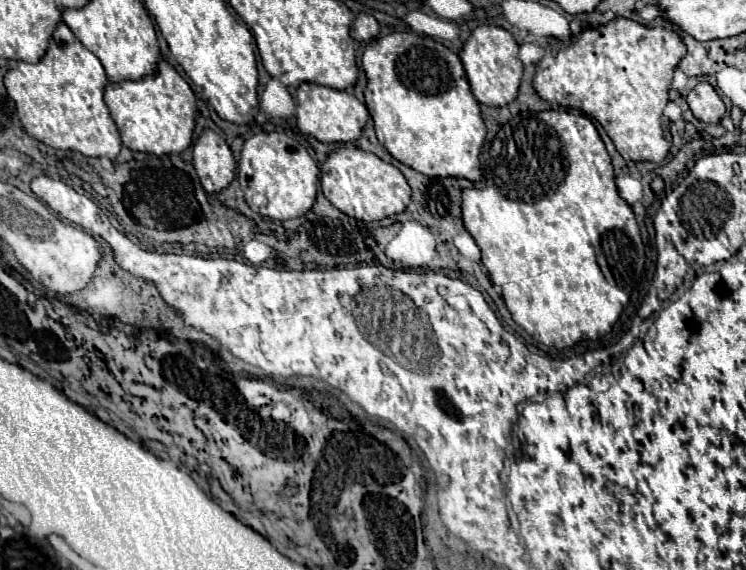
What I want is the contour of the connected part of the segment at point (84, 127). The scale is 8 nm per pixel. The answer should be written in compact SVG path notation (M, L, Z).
M63 22L53 32L49 50L41 62L19 62L17 68L5 76L5 88L15 100L23 128L31 138L51 148L115 160L121 150L121 136L103 100L105 86L107 76L99 58L89 52Z

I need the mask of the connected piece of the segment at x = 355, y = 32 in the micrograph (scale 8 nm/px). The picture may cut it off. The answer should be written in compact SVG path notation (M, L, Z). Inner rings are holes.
M359 14L351 26L351 36L359 42L369 42L379 34L379 24L371 14Z

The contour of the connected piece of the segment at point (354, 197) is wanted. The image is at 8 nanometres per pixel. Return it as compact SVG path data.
M345 144L329 154L327 162L321 166L321 172L321 190L325 198L355 220L377 222L387 216L401 214L411 202L411 188L401 170L371 152L355 148L353 144Z

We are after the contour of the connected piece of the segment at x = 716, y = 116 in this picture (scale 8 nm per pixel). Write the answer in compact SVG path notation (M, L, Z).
M701 82L697 84L689 96L687 96L687 104L693 112L693 116L705 124L719 124L721 118L727 114L727 108L723 104L723 100L719 98L719 94L713 90L711 84Z

